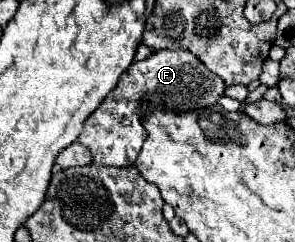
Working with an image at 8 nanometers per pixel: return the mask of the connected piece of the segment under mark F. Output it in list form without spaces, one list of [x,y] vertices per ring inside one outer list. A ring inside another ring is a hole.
[[[157,50],[141,62],[133,62],[121,74],[113,92],[109,92],[101,106],[85,120],[79,142],[91,148],[97,166],[133,166],[147,134],[141,126],[141,114],[137,112],[141,98],[149,98],[151,106],[167,106],[175,112],[185,112],[213,106],[223,90],[225,82],[189,50]]]

